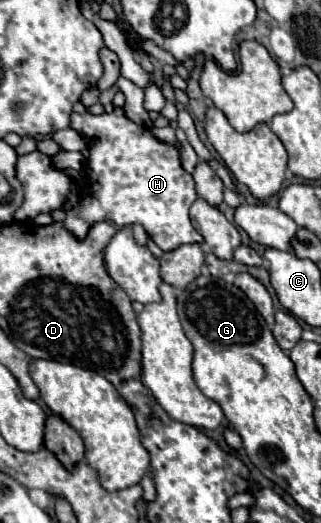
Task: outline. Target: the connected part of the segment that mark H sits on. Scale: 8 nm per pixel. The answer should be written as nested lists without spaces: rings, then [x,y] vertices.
[[[123,108],[111,114],[71,114],[71,128],[75,128],[89,144],[87,180],[89,190],[83,200],[67,212],[65,228],[77,238],[85,238],[89,226],[101,220],[111,220],[117,226],[143,224],[155,244],[169,252],[183,244],[203,242],[189,218],[189,208],[197,200],[195,182],[181,166],[179,150],[159,142],[149,128],[137,126],[129,120]]]

